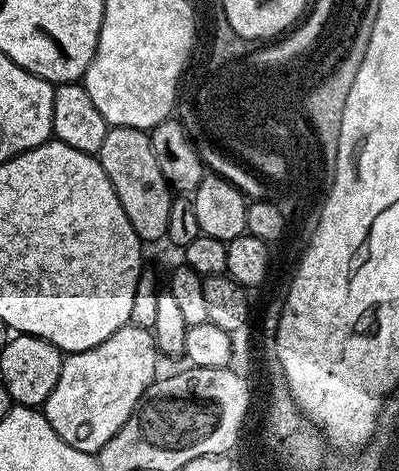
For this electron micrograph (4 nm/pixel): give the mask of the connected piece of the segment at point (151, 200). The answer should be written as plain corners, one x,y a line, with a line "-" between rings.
122,127
110,130
107,145
101,150
99,157
107,165
107,173
111,173
111,181
115,181
119,201
123,201
123,209
127,209
131,217
131,225
135,233
139,233
141,242
146,245
168,244
171,233
171,212
178,192
163,173
156,134
143,129

